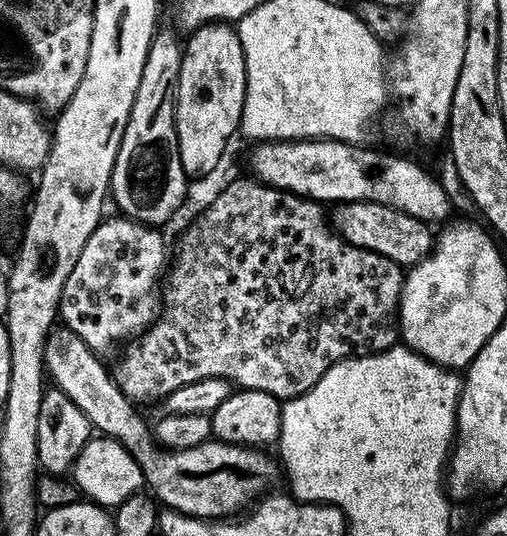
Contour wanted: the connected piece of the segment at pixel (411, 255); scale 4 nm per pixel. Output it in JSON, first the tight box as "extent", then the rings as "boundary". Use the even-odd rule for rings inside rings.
{"extent":[330,202,434,268],"boundary":[[[341,202],[331,211],[330,218],[334,229],[344,241],[386,256],[402,268],[417,266],[434,245],[434,230],[431,225],[392,206],[377,202]]]}

